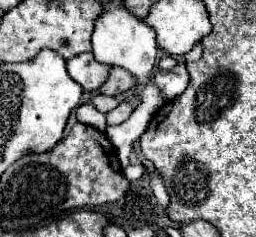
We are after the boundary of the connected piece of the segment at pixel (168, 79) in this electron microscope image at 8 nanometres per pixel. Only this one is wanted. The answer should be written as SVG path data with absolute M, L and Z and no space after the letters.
M179 62L171 70L157 70L155 72L155 82L167 94L169 100L177 98L179 94L183 94L183 90L187 88L187 82L189 82L189 74L185 70L185 64Z

